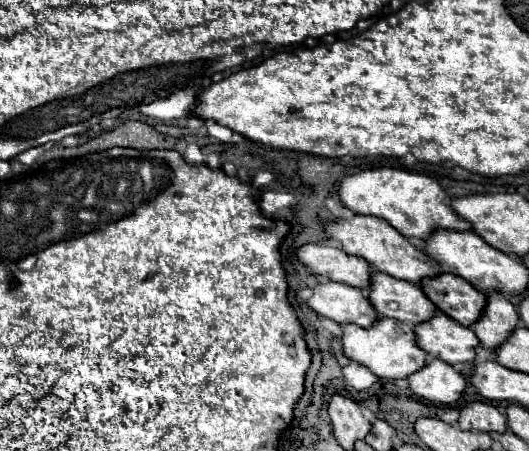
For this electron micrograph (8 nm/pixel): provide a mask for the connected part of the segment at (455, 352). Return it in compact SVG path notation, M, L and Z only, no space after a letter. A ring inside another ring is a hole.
M444 312L432 316L430 322L418 324L416 336L418 346L426 354L432 358L442 358L452 366L472 362L476 358L476 346L480 344L470 328L458 324Z

